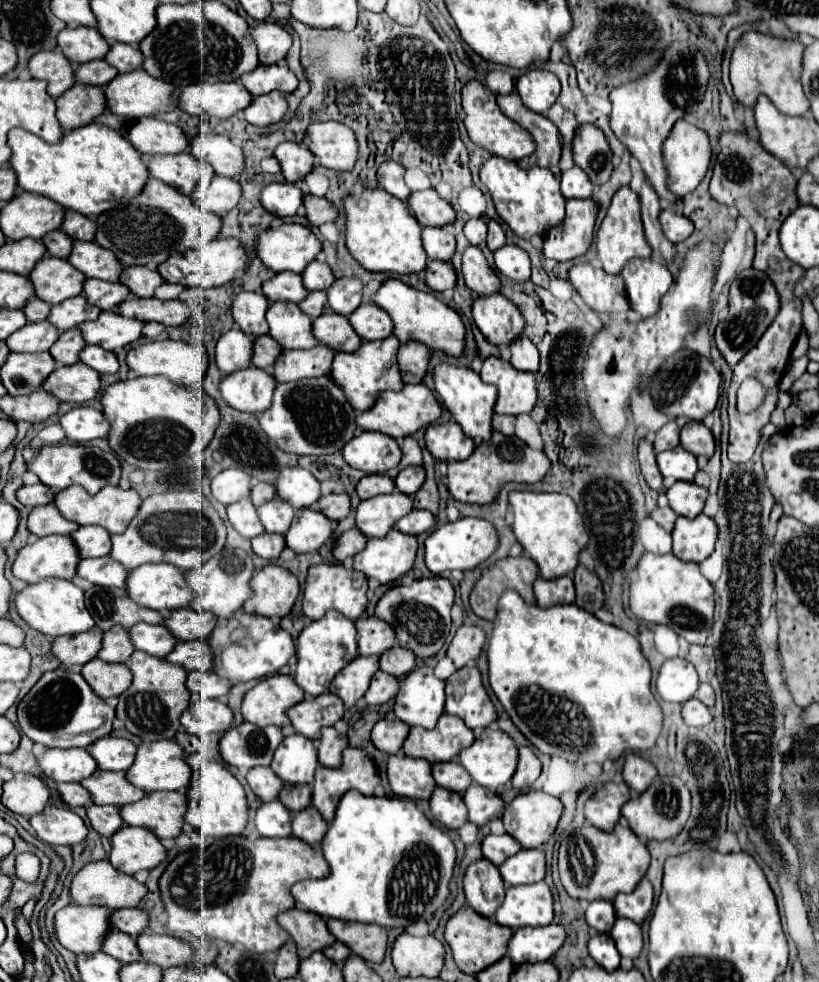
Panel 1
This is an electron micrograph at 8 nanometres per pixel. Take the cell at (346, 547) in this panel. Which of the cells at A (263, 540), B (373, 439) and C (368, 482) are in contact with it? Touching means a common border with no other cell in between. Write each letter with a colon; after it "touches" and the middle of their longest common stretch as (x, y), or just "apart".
A: apart
B: apart
C: apart

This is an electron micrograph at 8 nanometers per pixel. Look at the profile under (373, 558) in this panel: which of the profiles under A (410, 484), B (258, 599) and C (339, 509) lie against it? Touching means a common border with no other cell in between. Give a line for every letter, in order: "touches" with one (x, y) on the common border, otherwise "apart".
A: apart
B: apart
C: apart

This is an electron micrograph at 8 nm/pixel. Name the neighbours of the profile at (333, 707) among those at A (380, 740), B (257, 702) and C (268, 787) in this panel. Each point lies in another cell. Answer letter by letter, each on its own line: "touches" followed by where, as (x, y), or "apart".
A: apart
B: touches (289, 708)
C: apart

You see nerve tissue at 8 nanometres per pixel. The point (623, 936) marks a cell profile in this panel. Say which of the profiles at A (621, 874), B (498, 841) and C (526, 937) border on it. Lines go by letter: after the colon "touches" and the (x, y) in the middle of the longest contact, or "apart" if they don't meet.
A: apart
B: apart
C: apart

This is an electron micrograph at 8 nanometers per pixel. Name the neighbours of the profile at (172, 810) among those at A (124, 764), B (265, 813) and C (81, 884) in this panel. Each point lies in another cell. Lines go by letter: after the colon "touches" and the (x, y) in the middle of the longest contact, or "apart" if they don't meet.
A: apart
B: apart
C: apart

